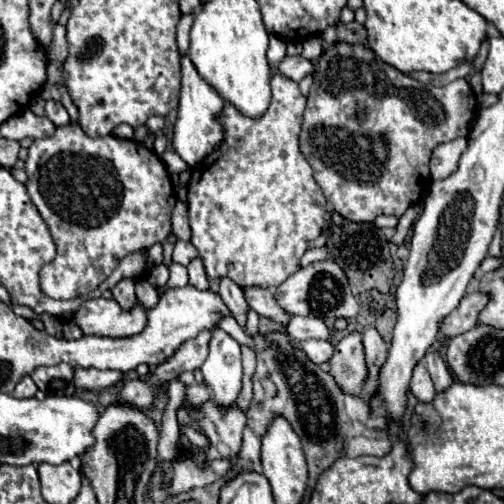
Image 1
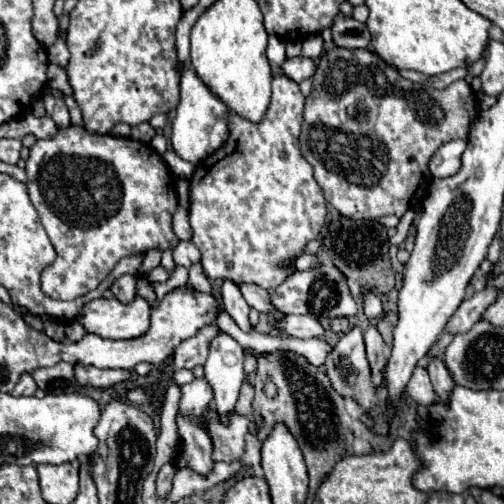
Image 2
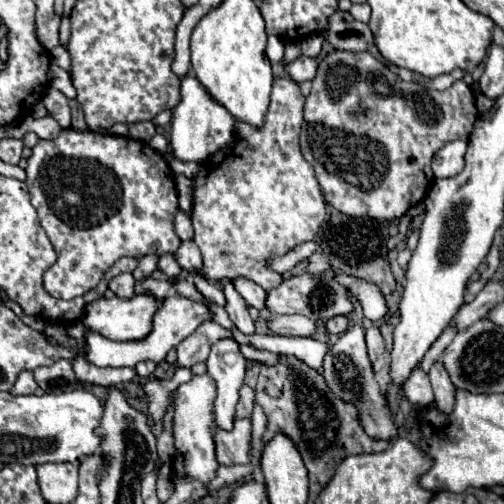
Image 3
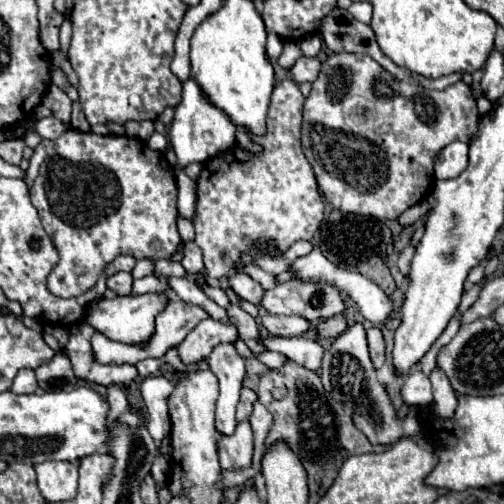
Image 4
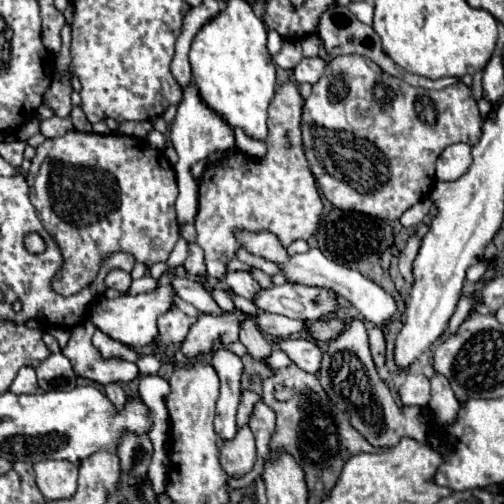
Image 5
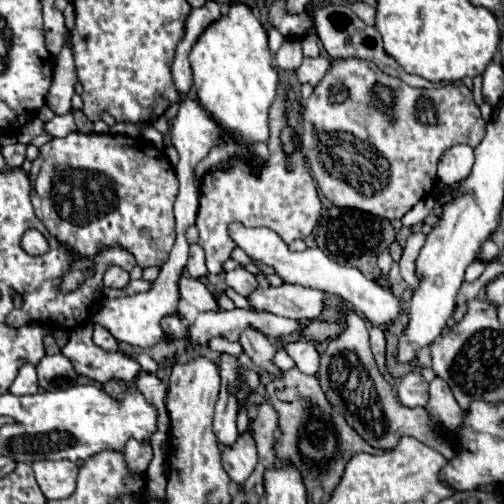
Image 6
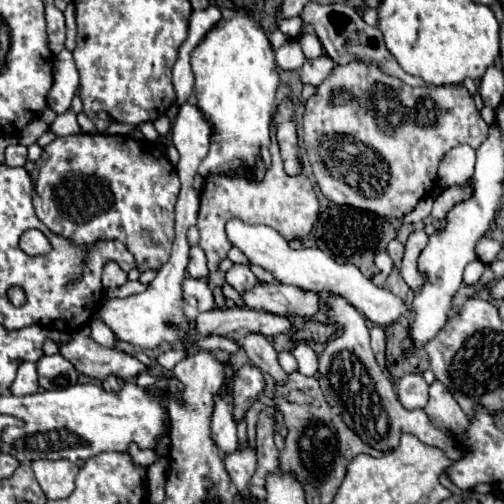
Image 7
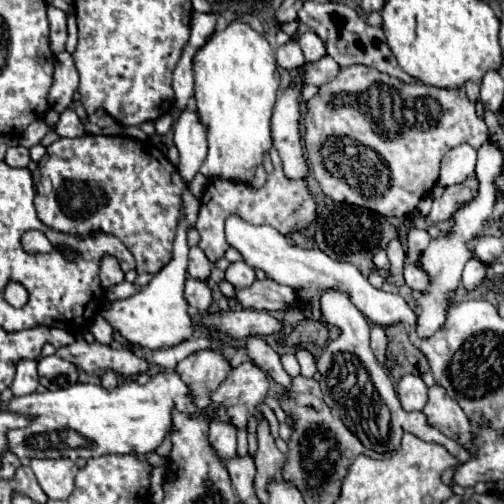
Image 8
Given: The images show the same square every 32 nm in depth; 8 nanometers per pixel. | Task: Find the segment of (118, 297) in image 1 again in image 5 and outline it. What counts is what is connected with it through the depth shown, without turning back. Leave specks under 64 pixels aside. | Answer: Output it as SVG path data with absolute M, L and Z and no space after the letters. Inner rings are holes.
M112 270L106 276L106 286L118 290L120 294L126 294L130 290L130 284L132 284L132 276L128 272L124 272L124 270Z

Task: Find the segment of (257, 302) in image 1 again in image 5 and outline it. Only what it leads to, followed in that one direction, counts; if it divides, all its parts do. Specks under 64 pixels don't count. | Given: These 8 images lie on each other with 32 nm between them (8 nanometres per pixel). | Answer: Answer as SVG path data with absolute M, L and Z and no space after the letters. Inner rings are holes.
M228 272L226 274L226 284L230 286L230 290L234 290L238 296L248 298L250 302L256 300L256 296L260 294L260 284L250 276L250 272Z

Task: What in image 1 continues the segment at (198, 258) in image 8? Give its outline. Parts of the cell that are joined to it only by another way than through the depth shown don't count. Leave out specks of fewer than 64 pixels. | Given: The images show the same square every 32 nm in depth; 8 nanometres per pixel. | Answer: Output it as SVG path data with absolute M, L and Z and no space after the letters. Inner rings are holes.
M182 240L176 242L174 254L172 254L172 260L174 260L174 262L178 262L178 264L182 264L182 266L188 266L188 262L190 262L192 258L196 258L196 256L198 256L198 252L196 252L196 248L192 246L192 242L182 242Z

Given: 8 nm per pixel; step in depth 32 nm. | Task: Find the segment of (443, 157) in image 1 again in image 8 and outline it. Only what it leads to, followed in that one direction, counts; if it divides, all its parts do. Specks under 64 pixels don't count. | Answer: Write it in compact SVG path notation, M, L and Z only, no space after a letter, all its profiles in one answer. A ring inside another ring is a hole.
M460 144L444 156L438 184L440 186L462 184L466 178L474 174L474 166L476 166L476 150L470 144Z

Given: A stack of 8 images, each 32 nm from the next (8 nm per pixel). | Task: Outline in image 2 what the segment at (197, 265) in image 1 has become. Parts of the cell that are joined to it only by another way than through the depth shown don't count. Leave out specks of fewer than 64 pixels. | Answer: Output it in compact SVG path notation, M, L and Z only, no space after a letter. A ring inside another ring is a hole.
M200 262L192 264L192 266L188 268L188 272L190 272L190 286L192 286L192 288L196 288L196 290L200 290L200 292L210 292L210 294L214 294L214 296L220 300L220 292L214 292L214 290L210 288L210 282L208 282L208 278L206 278L206 274L204 274Z

